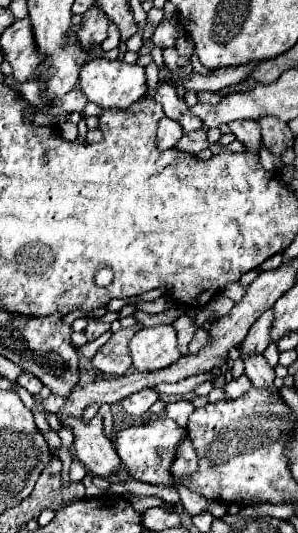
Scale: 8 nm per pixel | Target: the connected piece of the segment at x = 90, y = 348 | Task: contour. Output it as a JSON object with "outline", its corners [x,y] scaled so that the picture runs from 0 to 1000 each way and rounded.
{"outline":[[[372,621],[346,625],[332,636],[299,640],[299,644],[285,644],[279,651],[265,651],[265,662],[272,662],[279,670],[292,670],[292,674],[312,674],[312,670],[319,670],[319,662],[326,662],[326,655],[332,655],[346,644],[359,644],[359,636],[366,636],[366,632],[372,632]]]}

